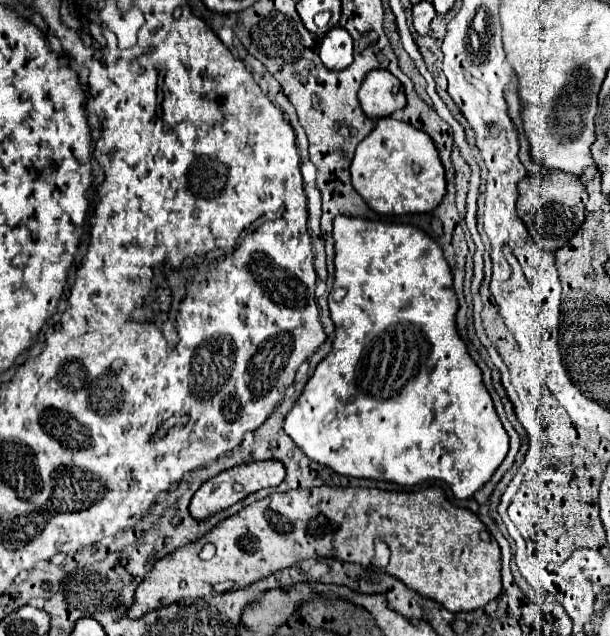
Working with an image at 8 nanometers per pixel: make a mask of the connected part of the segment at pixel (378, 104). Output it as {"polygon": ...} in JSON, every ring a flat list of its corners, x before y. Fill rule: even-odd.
{"polygon":[[379,68,365,76,359,90,359,102,369,118,383,118,405,106,405,92,389,70]]}

